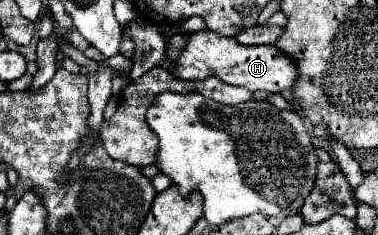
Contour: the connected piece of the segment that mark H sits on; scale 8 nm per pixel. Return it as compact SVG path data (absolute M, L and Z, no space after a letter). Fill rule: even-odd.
M208 29L188 35L186 49L172 63L174 63L174 67L170 69L170 73L176 79L202 81L202 79L214 75L228 85L242 85L242 87L250 89L252 93L254 91L280 93L284 89L292 89L292 85L298 77L298 71L296 71L296 65L292 63L292 59L288 55L284 55L282 51L278 51L274 45L246 47L246 45L240 45L236 39L216 35Z

